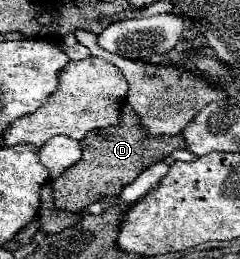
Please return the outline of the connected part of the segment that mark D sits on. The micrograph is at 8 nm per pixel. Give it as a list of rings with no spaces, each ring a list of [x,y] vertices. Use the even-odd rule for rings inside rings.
[[[127,105],[127,115],[121,115],[123,123],[119,127],[109,129],[97,129],[85,135],[81,141],[83,145],[83,157],[77,165],[69,167],[61,174],[61,177],[53,179],[53,199],[55,207],[72,213],[80,213],[87,206],[105,195],[119,195],[121,189],[137,179],[137,175],[157,163],[163,161],[167,155],[171,155],[175,149],[185,149],[185,143],[181,135],[177,137],[151,137],[147,129],[139,123],[139,117],[133,109]]]

